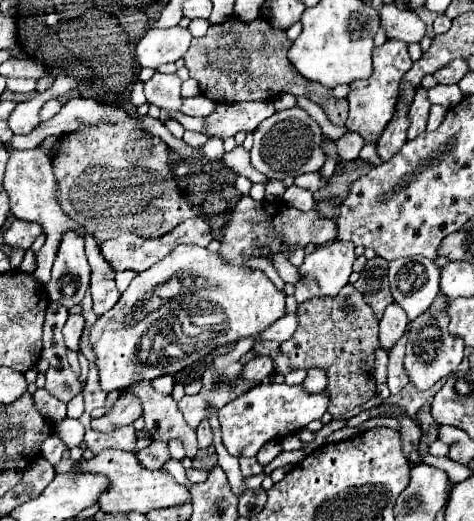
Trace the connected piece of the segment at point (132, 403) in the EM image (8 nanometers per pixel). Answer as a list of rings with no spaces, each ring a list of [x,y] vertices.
[[[123,390],[111,410],[91,422],[91,428],[99,432],[111,432],[119,426],[133,424],[139,416],[143,416],[143,404],[139,396],[133,390]]]

